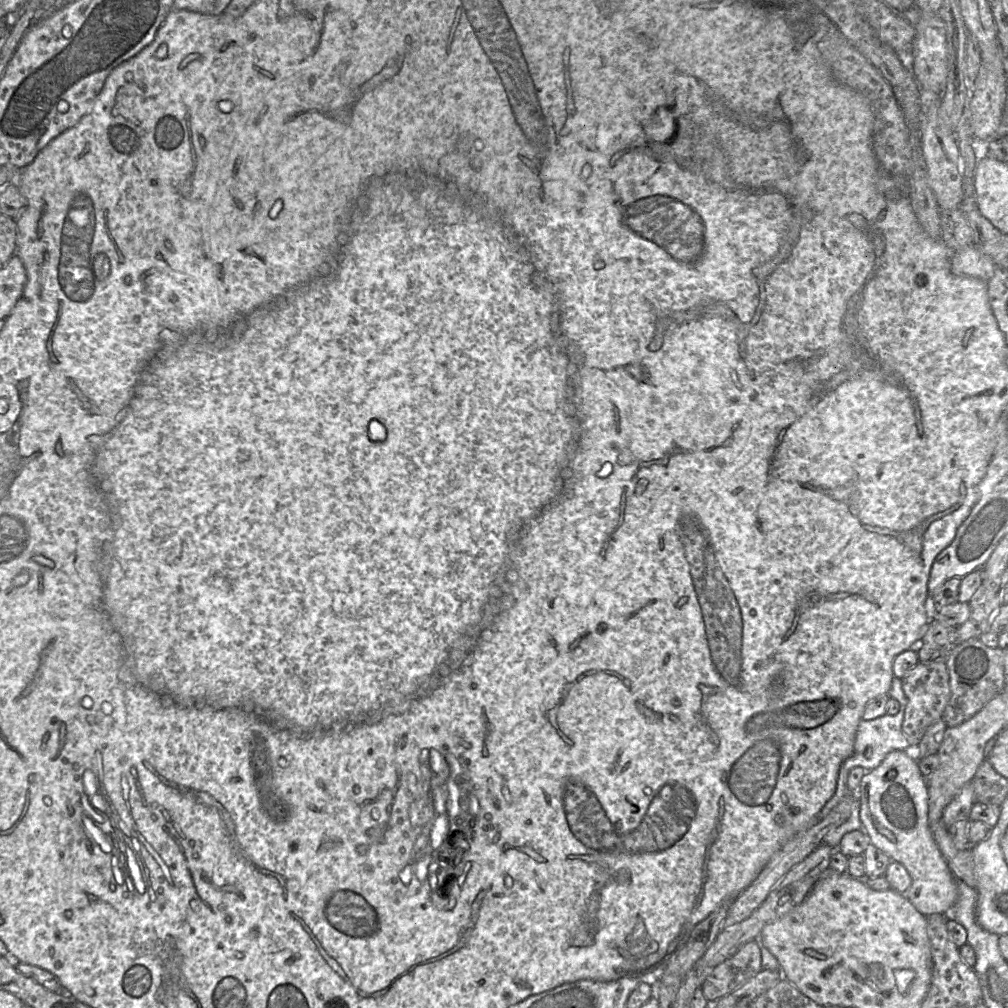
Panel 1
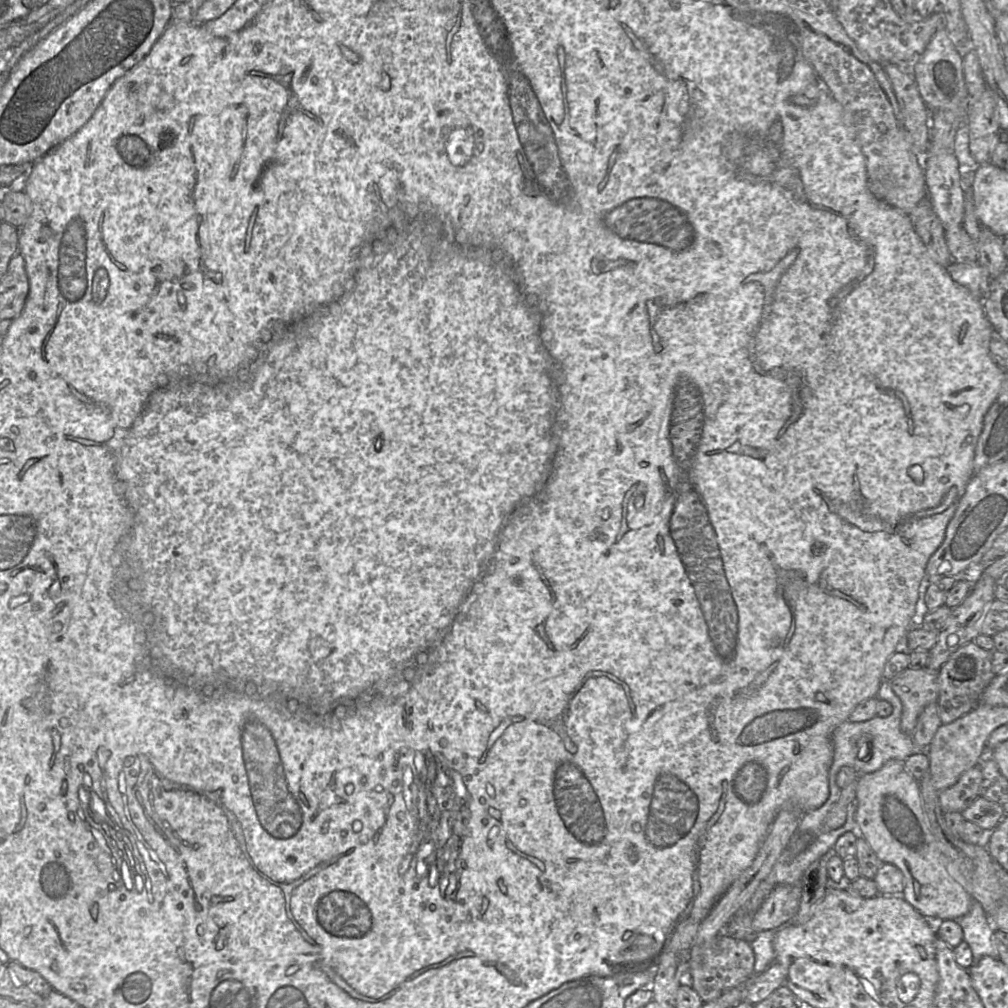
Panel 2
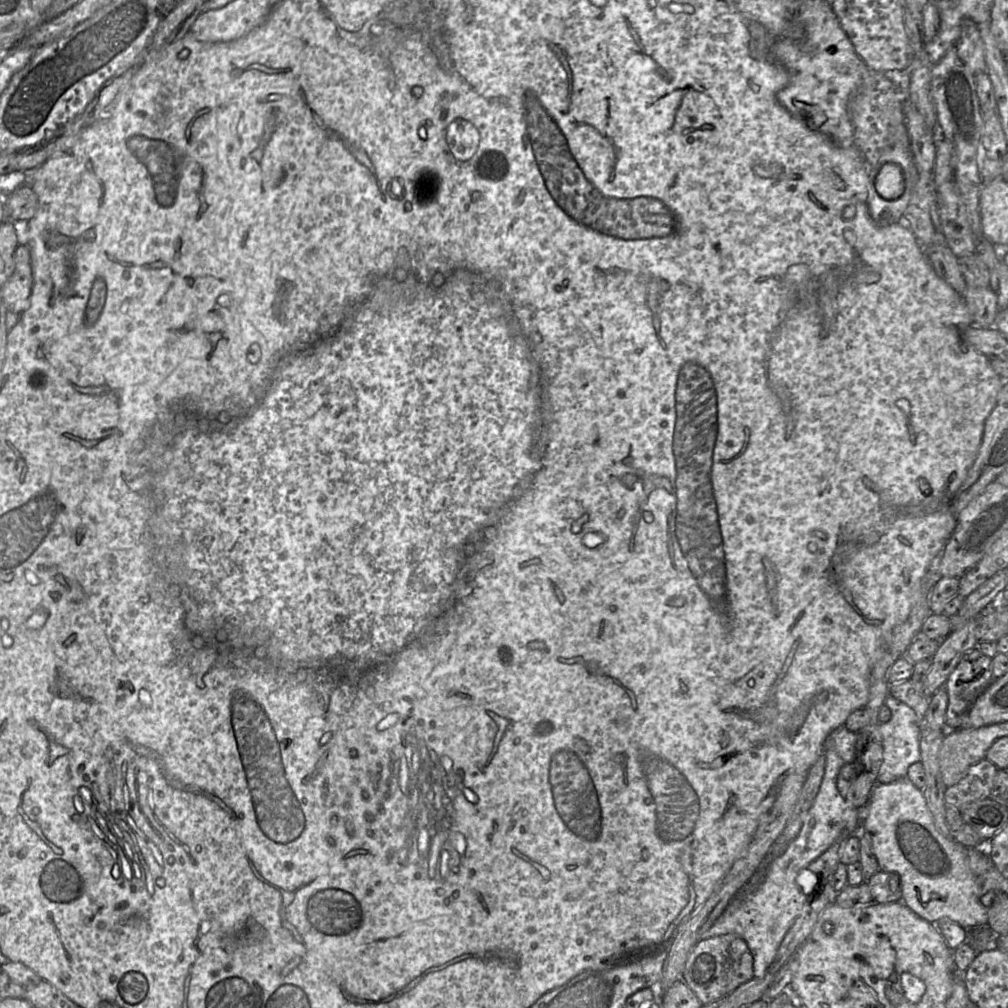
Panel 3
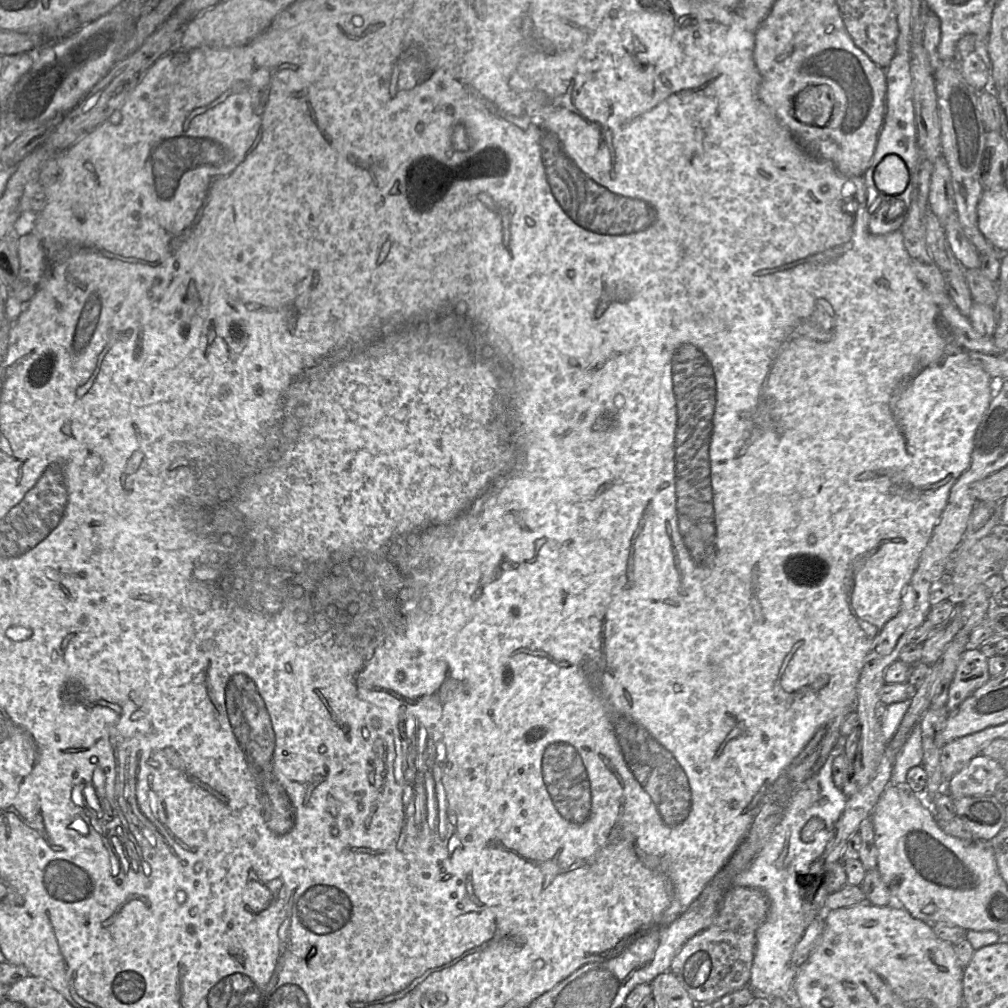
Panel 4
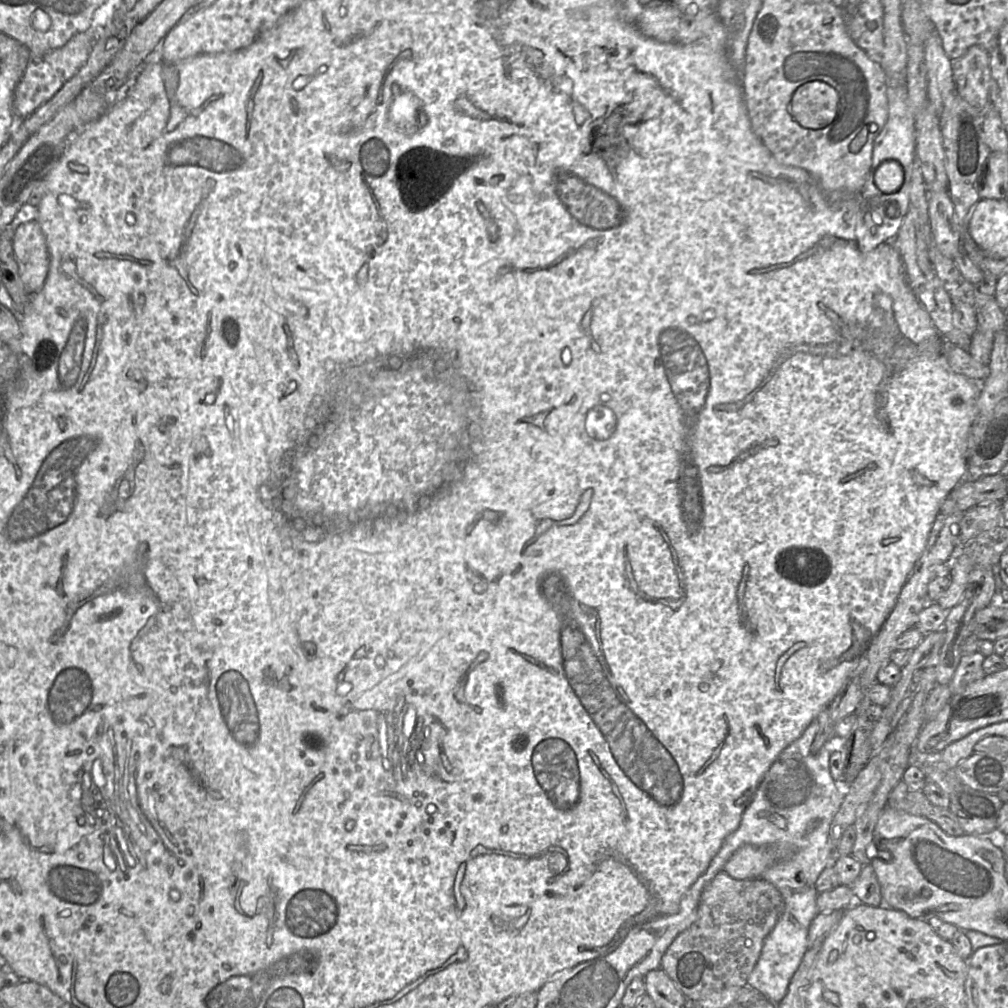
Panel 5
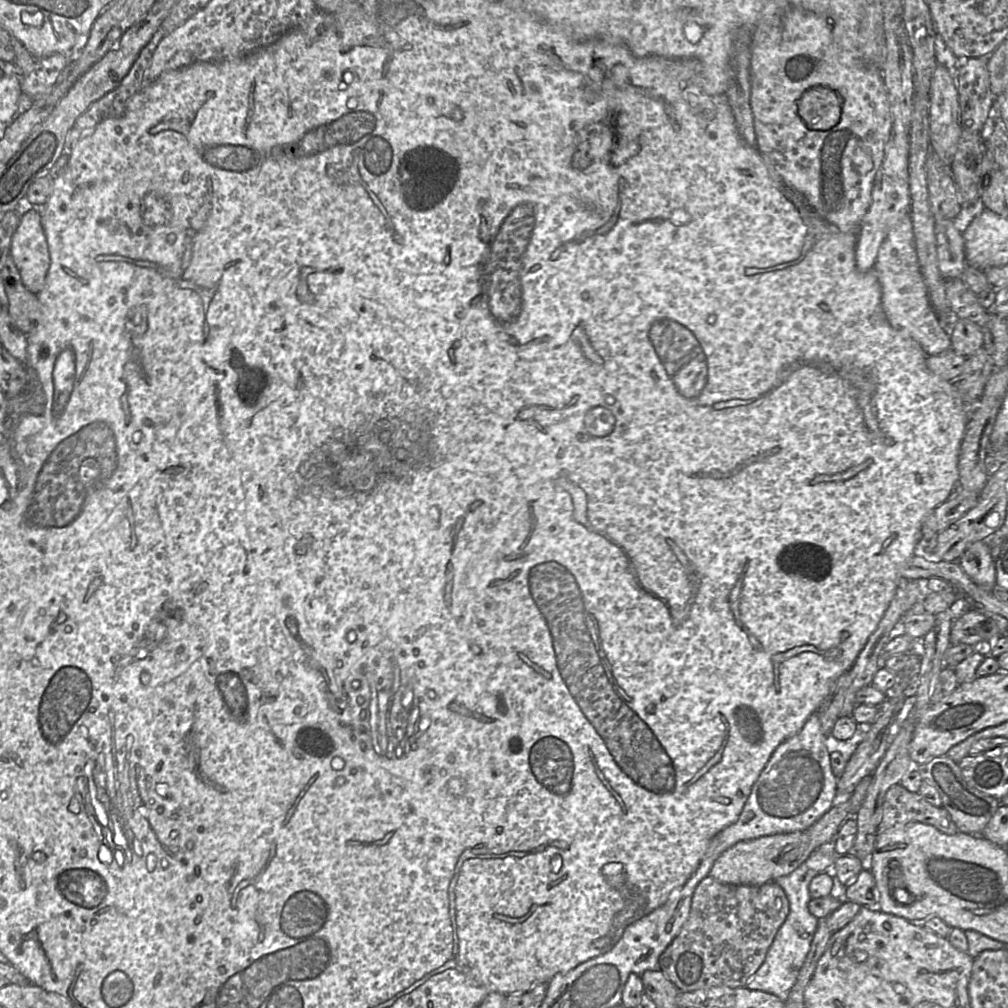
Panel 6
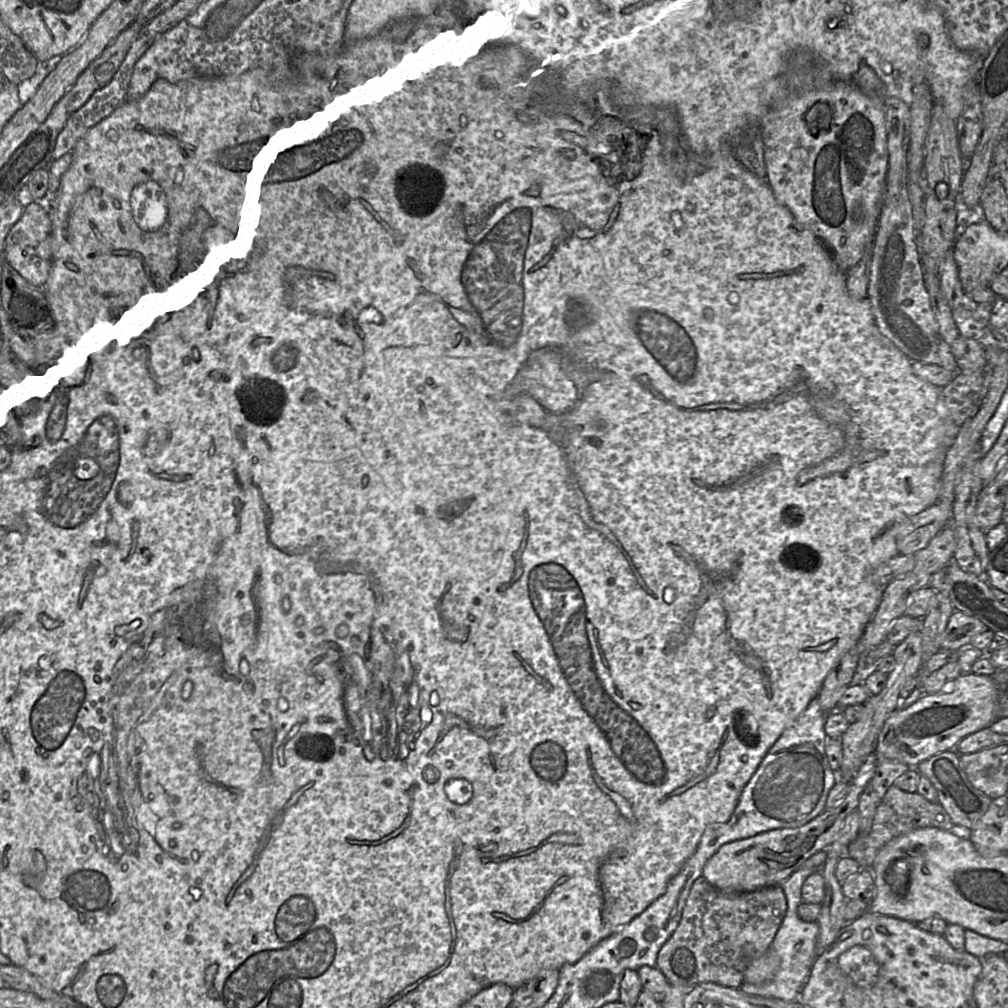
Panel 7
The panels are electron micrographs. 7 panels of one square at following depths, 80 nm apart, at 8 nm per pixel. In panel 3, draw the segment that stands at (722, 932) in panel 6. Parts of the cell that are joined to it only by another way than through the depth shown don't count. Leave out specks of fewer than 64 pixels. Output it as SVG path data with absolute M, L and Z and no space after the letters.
M725 934L703 938L694 945L681 979L705 1005L727 996L753 977L753 956L747 943L738 935Z

